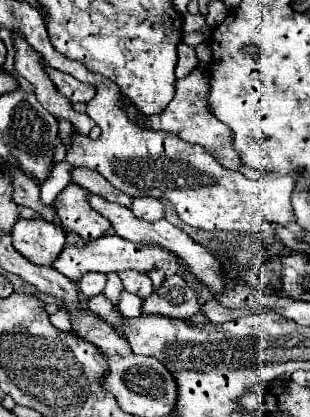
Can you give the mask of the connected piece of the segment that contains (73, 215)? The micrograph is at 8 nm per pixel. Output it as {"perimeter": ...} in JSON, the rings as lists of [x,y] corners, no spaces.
{"perimeter":[[[69,184],[55,200],[57,216],[65,230],[71,230],[83,238],[83,242],[93,242],[111,232],[109,220],[95,212],[87,202],[85,188]]]}

